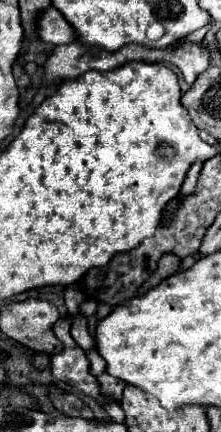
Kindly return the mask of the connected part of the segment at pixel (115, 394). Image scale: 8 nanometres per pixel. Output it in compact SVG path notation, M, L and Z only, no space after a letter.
M104 372L104 374L98 376L98 384L100 384L100 394L102 396L110 396L116 402L122 400L122 390L126 388L126 382L122 382L122 380Z

